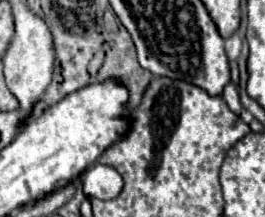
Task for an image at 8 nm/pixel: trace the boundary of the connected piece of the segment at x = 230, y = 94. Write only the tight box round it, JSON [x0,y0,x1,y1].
[222,84,240,114]

